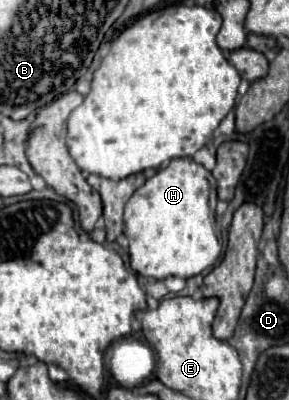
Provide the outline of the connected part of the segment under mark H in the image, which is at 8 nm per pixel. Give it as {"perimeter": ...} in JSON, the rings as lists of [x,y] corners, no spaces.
{"perimeter":[[[191,157],[171,159],[167,167],[161,167],[151,179],[147,179],[127,201],[123,215],[123,233],[129,241],[131,269],[147,279],[165,279],[169,275],[189,279],[213,267],[221,255],[221,243],[215,235],[215,215],[209,207],[211,173],[195,163]]]}

